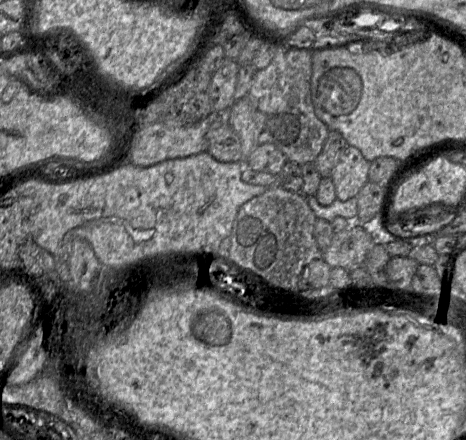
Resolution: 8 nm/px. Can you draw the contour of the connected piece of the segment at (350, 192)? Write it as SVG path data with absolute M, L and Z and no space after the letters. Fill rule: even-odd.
M345 146L333 168L331 179L333 181L336 198L347 201L356 197L361 188L369 181L370 162L353 146Z

